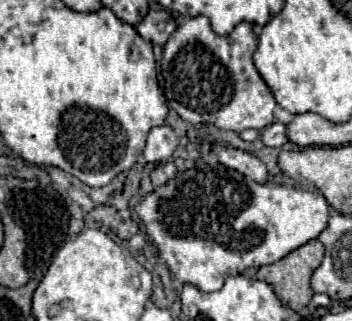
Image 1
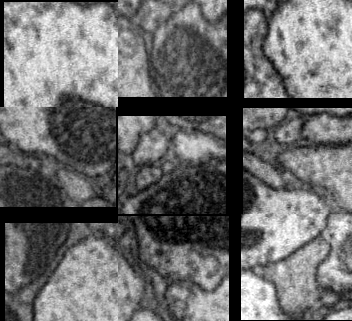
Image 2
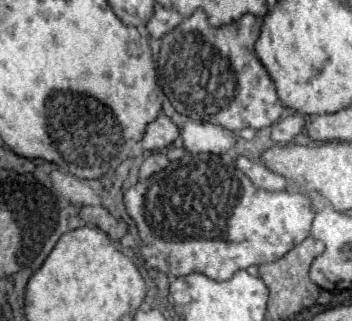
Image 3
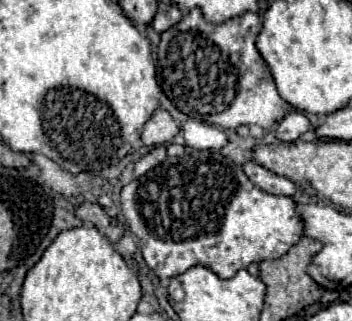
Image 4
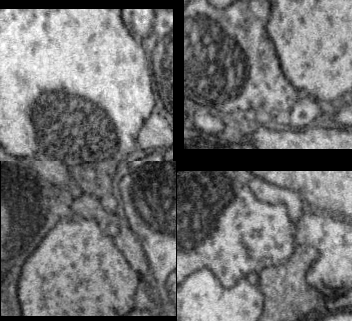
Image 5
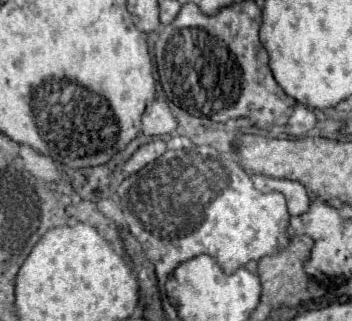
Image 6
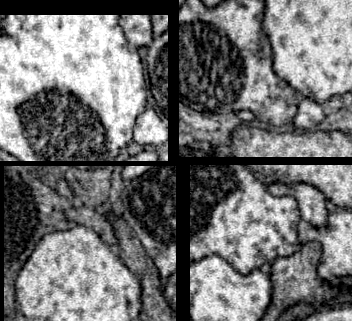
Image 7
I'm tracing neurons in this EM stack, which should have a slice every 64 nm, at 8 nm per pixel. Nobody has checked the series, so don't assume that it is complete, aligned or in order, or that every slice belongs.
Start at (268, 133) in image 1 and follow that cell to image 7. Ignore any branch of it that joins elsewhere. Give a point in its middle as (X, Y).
(310, 113)

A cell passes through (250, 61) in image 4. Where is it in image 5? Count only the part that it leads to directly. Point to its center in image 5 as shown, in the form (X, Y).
(219, 57)

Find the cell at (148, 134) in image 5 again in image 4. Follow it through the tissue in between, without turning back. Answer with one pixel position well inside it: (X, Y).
(161, 129)

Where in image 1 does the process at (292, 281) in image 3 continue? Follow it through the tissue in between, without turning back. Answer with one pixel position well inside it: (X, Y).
(291, 279)

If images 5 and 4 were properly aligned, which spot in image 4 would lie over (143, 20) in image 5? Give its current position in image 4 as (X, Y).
(146, 11)

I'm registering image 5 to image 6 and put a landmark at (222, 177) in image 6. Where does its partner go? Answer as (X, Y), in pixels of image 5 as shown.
(222, 187)

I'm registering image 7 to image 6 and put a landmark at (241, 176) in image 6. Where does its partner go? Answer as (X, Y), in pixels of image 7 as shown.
(255, 180)

